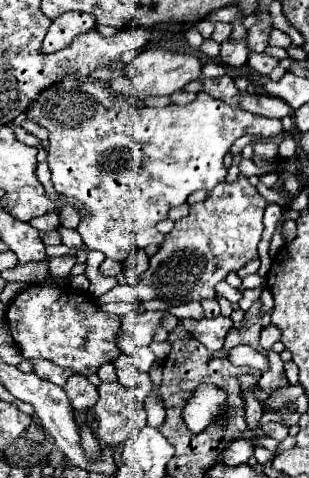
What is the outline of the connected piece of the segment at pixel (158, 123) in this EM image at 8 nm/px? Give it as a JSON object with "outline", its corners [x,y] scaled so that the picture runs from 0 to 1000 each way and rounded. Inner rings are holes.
{"outline":[[[272,159],[272,163],[201,163],[181,180],[162,180],[155,188],[136,188],[117,205],[117,213],[104,213],[104,222],[91,222],[84,230],[84,243],[91,251],[142,264],[155,276],[162,276],[162,305],[155,305],[155,347],[162,347],[162,360],[168,360],[168,385],[175,393],[201,406],[201,410],[233,410],[246,414],[272,439],[285,439],[285,456],[265,456],[259,469],[252,469],[252,490],[265,494],[272,510],[291,519],[291,523],[324,523],[337,527],[350,540],[369,540],[382,548],[401,548],[427,523],[440,519],[440,485],[447,481],[466,481],[466,477],[492,477],[505,473],[518,460],[544,456],[544,439],[563,435],[563,431],[583,431],[602,423],[602,414],[634,402],[634,397],[686,397],[699,385],[712,385],[725,372],[731,372],[731,351],[718,343],[731,318],[744,314],[751,297],[764,289],[777,289],[783,280],[809,280],[809,285],[848,285],[848,289],[874,289],[874,285],[893,285],[913,276],[913,259],[900,251],[874,251],[874,247],[841,247],[835,238],[816,238],[803,230],[777,230],[777,222],[738,222],[731,213],[712,213],[699,205],[686,205],[680,197],[660,197],[660,192],[641,192],[634,197],[634,209],[602,218],[602,222],[583,222],[583,218],[550,218],[550,222],[531,222],[531,226],[485,226],[485,222],[466,222],[466,226],[434,226],[408,201],[395,192],[362,192],[356,176],[337,172],[337,167],[317,167],[317,163],[298,163],[298,159]]]}

